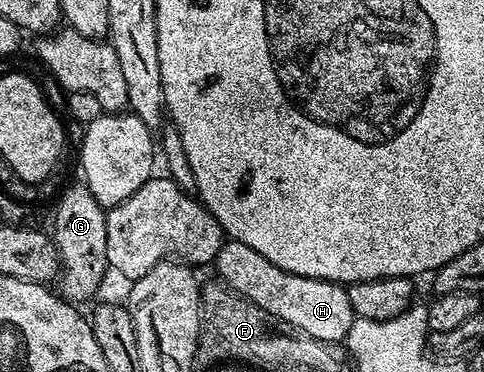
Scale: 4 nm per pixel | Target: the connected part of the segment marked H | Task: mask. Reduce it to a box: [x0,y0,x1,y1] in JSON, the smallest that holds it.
[212,239,356,346]

